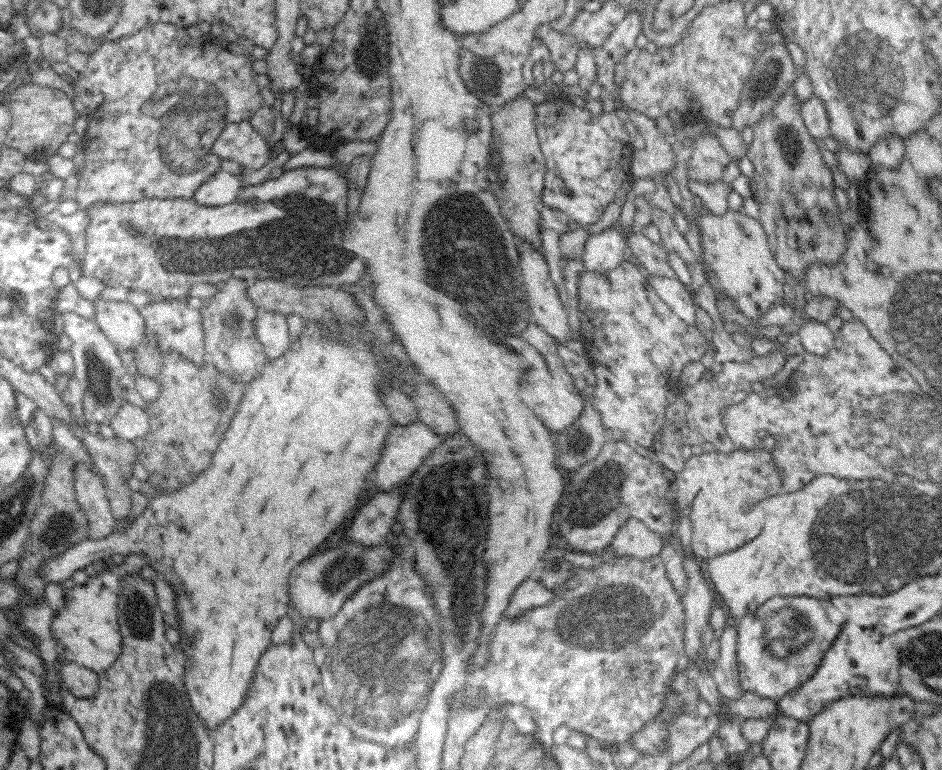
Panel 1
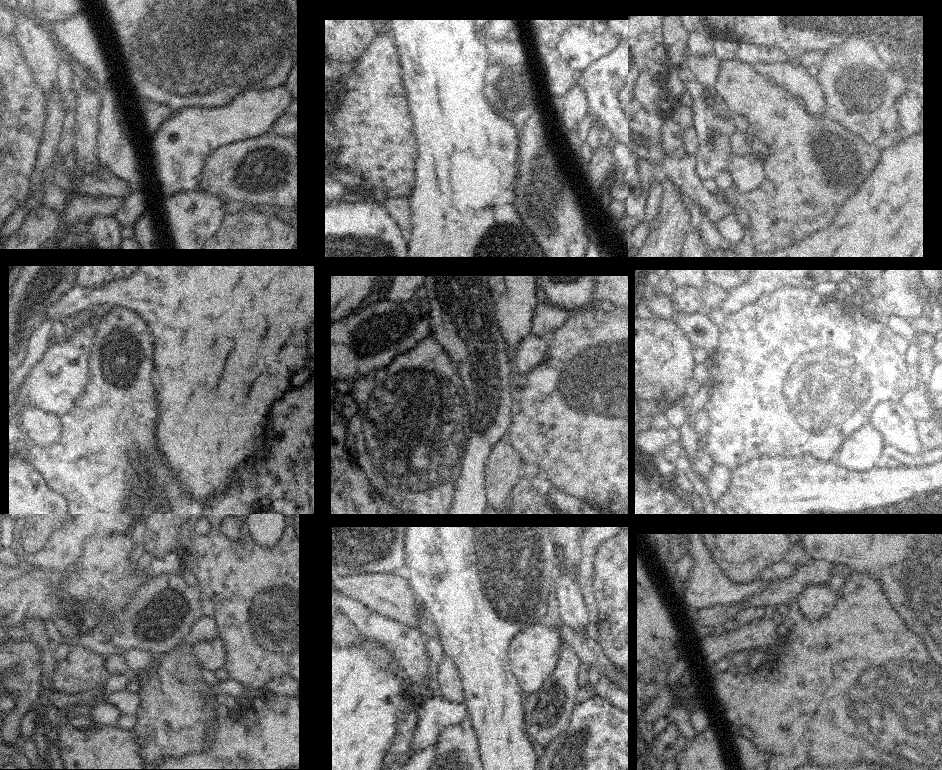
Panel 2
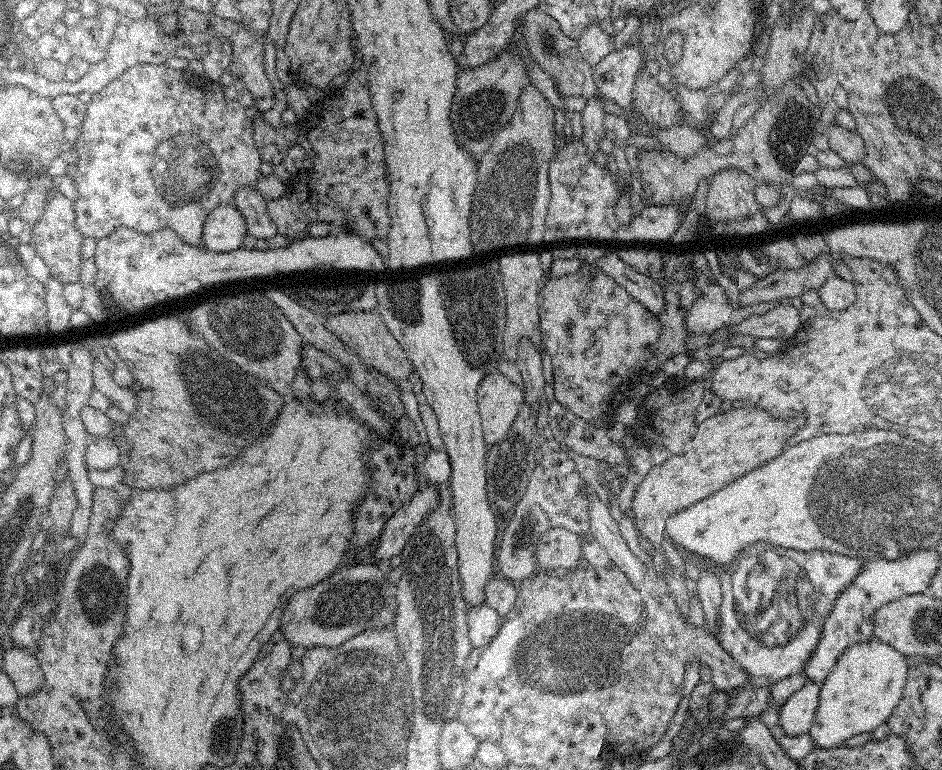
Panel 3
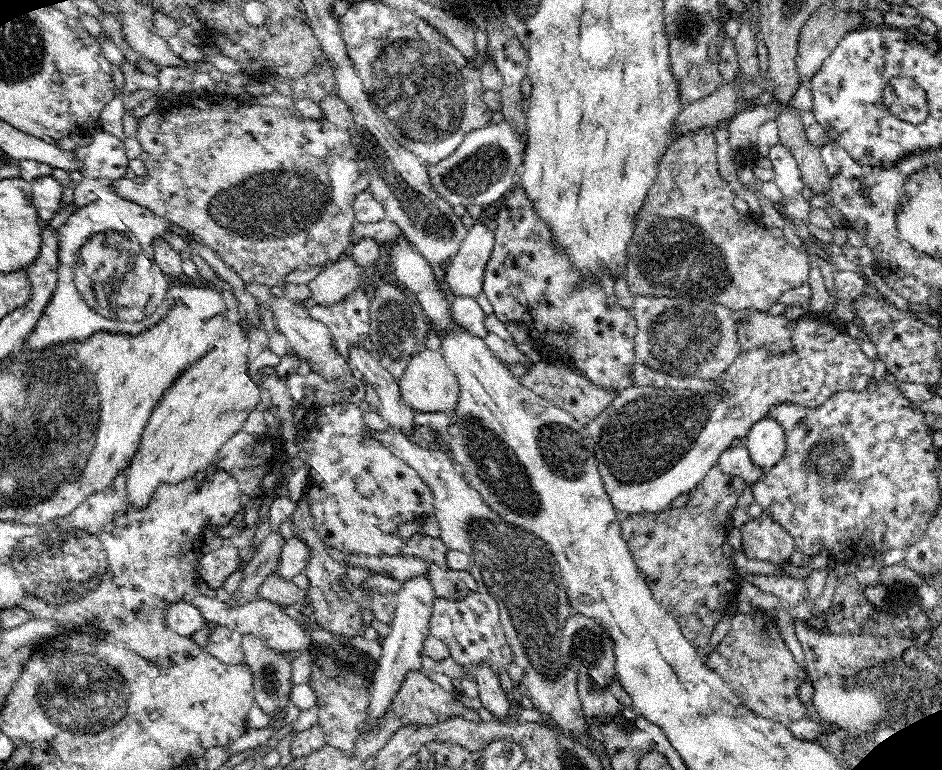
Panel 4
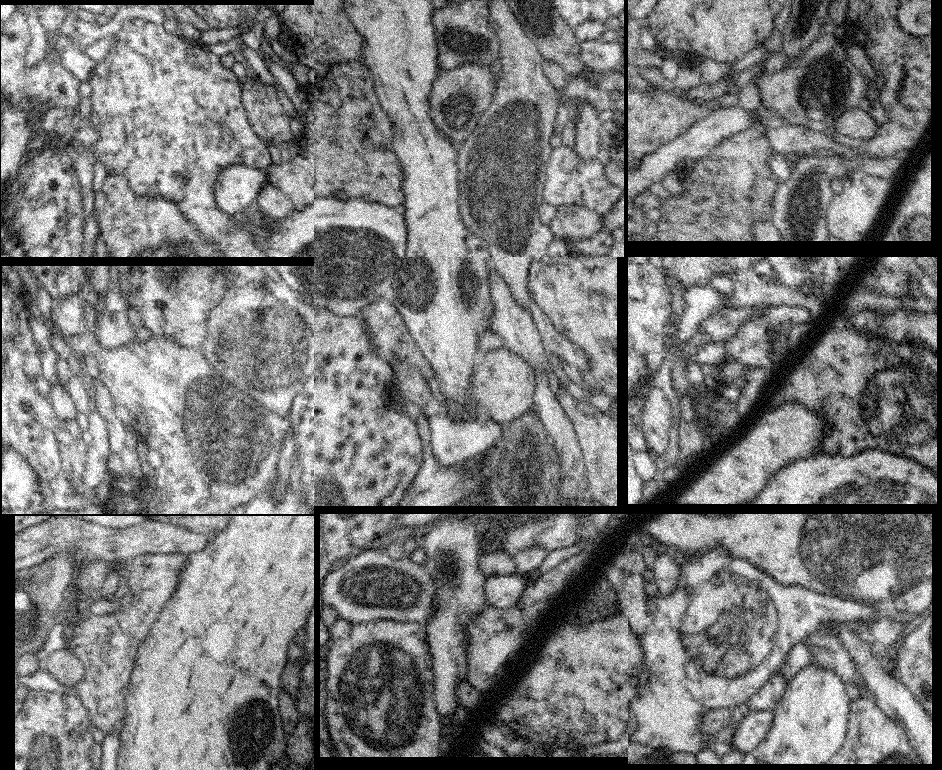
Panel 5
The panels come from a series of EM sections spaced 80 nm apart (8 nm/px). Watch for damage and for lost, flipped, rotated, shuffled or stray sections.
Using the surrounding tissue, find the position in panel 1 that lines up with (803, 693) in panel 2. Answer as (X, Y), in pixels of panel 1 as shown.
(814, 416)

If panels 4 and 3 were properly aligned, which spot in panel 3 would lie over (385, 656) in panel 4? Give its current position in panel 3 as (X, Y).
(669, 229)

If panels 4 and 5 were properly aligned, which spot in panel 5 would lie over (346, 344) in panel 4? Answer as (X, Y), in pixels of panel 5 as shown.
(580, 461)

